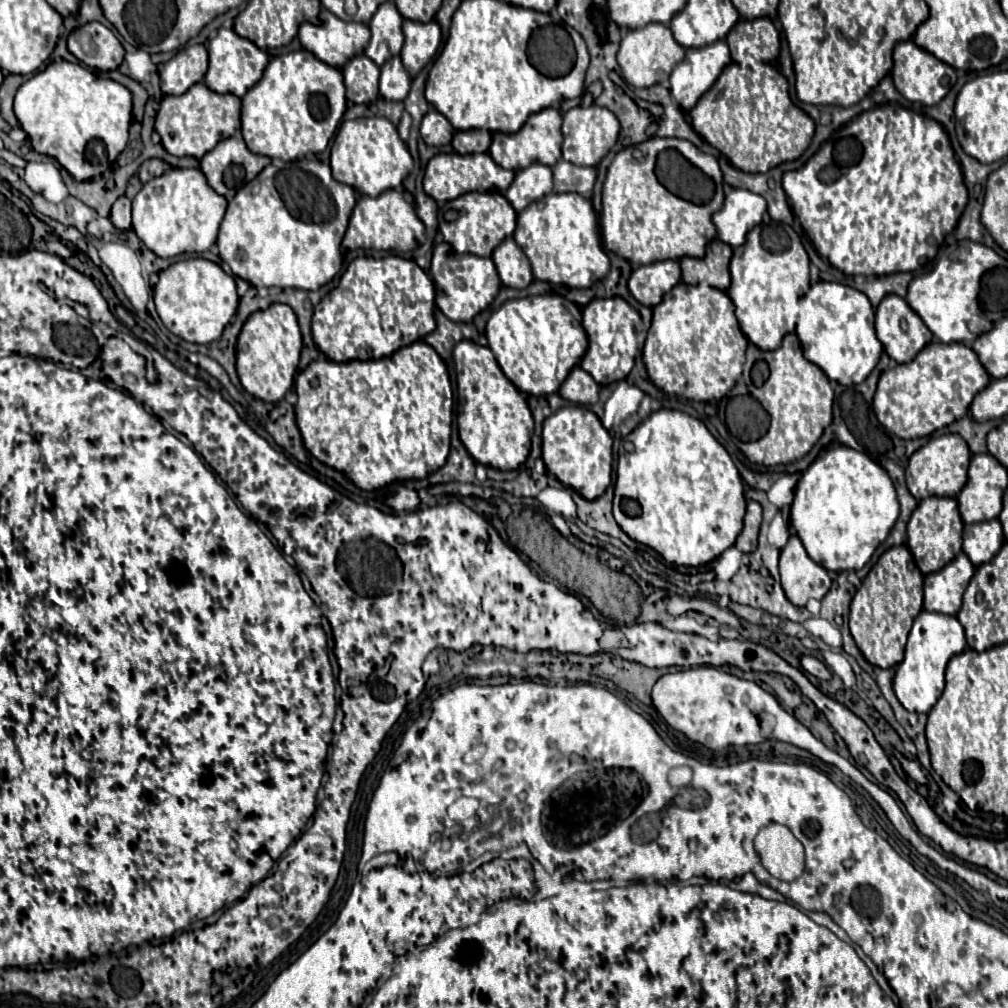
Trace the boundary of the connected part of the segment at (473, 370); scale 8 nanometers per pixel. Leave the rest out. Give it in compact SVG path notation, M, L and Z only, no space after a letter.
M458 342L454 348L454 364L458 374L458 434L468 454L496 470L520 468L530 452L534 420L526 398L504 376L494 354L486 346L474 342Z

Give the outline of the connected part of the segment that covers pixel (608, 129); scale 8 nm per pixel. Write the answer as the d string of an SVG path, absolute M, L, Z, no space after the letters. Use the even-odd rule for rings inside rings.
M576 106L564 114L562 158L578 166L596 166L608 154L608 150L616 144L618 132L620 132L620 122L608 108Z

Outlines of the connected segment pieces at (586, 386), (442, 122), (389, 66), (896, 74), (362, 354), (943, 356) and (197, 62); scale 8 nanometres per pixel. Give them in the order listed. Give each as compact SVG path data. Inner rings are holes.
M576 366L560 386L558 394L568 402L588 406L598 402L598 390L600 386L594 382L594 378L588 372L584 372L580 366Z
M430 110L422 120L420 136L428 146L444 146L444 144L450 144L454 136L454 128L440 112Z
M390 58L380 68L380 96L384 100L404 100L410 90L410 76L406 74L400 58Z
M912 40L900 42L894 48L894 68L892 68L892 80L896 90L910 102L918 102L924 106L936 106L950 90L950 86L956 82L956 72L952 66L940 62L936 56L928 54L926 50L920 50Z
M394 254L382 260L360 256L350 262L338 288L314 308L314 344L332 362L378 360L390 356L398 348L422 340L436 328L434 296L434 282L414 260Z
M930 342L912 362L896 364L880 374L872 406L878 422L888 432L904 440L922 438L966 416L972 398L988 382L990 376L970 346Z
M192 44L160 66L160 84L164 95L180 96L196 82L204 80L208 70L208 52L202 44Z

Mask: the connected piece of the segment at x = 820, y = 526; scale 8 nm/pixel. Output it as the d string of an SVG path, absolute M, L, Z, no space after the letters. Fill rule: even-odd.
M830 446L808 466L806 472L802 472L792 502L790 524L794 526L798 538L802 540L808 556L816 564L832 572L844 572L844 570L864 568L864 564L870 560L874 550L888 536L898 514L900 514L900 504L896 502L896 490L886 470L874 460L870 460L864 452L852 450L848 446Z

